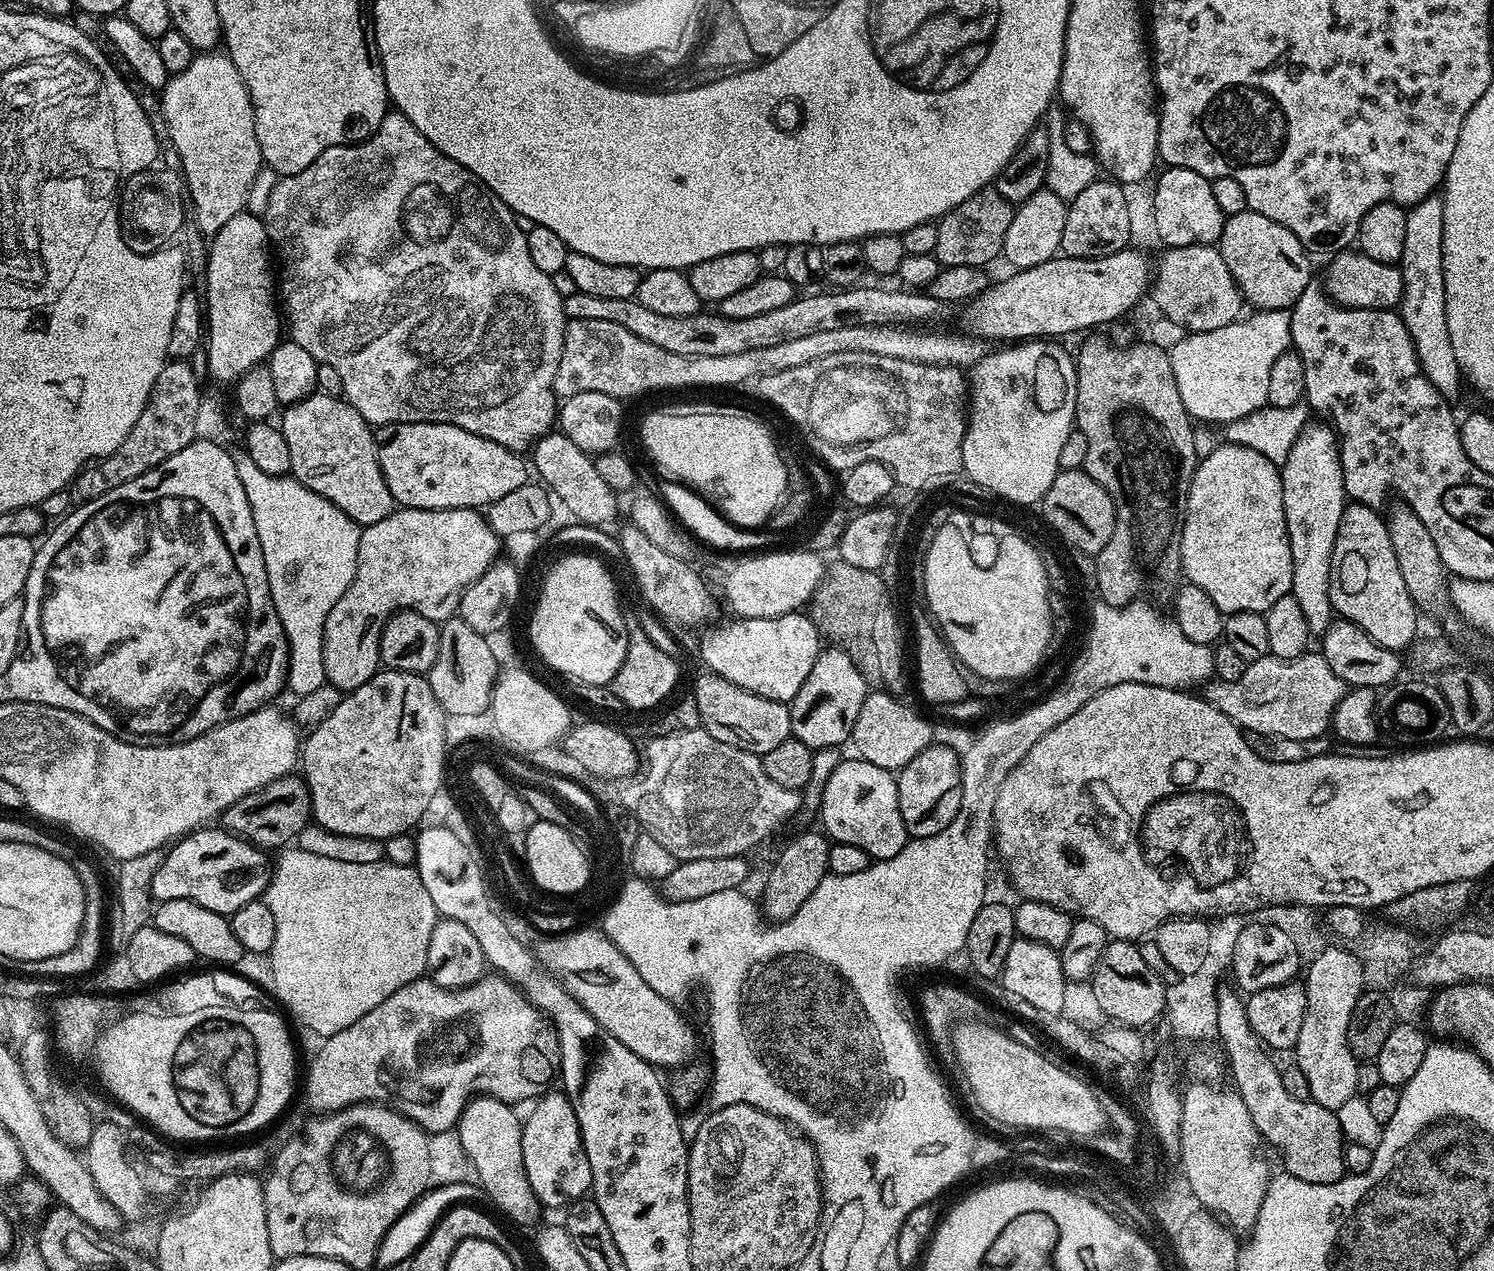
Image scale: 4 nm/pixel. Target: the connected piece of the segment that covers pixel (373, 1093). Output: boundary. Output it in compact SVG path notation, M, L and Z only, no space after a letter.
M485 974L464 988L443 988L430 978L421 978L394 990L386 1002L378 1002L354 1026L327 1037L323 1049L308 1065L304 1092L313 1113L375 1102L395 1108L429 1134L451 1133L460 1123L464 1105L477 1094L510 1105L539 1097L551 1085L552 1075L557 1075L560 1038L544 1013L503 975Z

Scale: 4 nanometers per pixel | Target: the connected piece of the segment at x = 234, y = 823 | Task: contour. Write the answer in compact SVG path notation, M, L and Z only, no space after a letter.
M289 774L234 802L223 812L222 824L227 831L261 850L280 850L299 837L300 831L308 827L311 816L312 792L299 775Z

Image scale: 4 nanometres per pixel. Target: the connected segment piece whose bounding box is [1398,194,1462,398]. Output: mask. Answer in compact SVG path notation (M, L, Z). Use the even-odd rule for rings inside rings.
M1433 194L1407 209L1406 238L1398 265L1404 279L1404 292L1400 296L1398 311L1414 342L1420 371L1445 398L1452 398L1460 388L1460 380L1462 384L1462 373L1450 346L1450 334L1446 330L1446 294L1442 270L1443 205L1443 199Z

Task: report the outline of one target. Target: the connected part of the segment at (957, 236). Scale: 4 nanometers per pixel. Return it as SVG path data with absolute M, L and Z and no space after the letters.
M995 186L980 188L974 194L970 194L966 202L949 210L936 224L938 230L938 246L934 253L936 261L946 268L988 266L995 256L999 257L1003 253L1006 230L1010 230L1013 211L1013 204L1006 198L1002 198L1002 194L998 194Z

